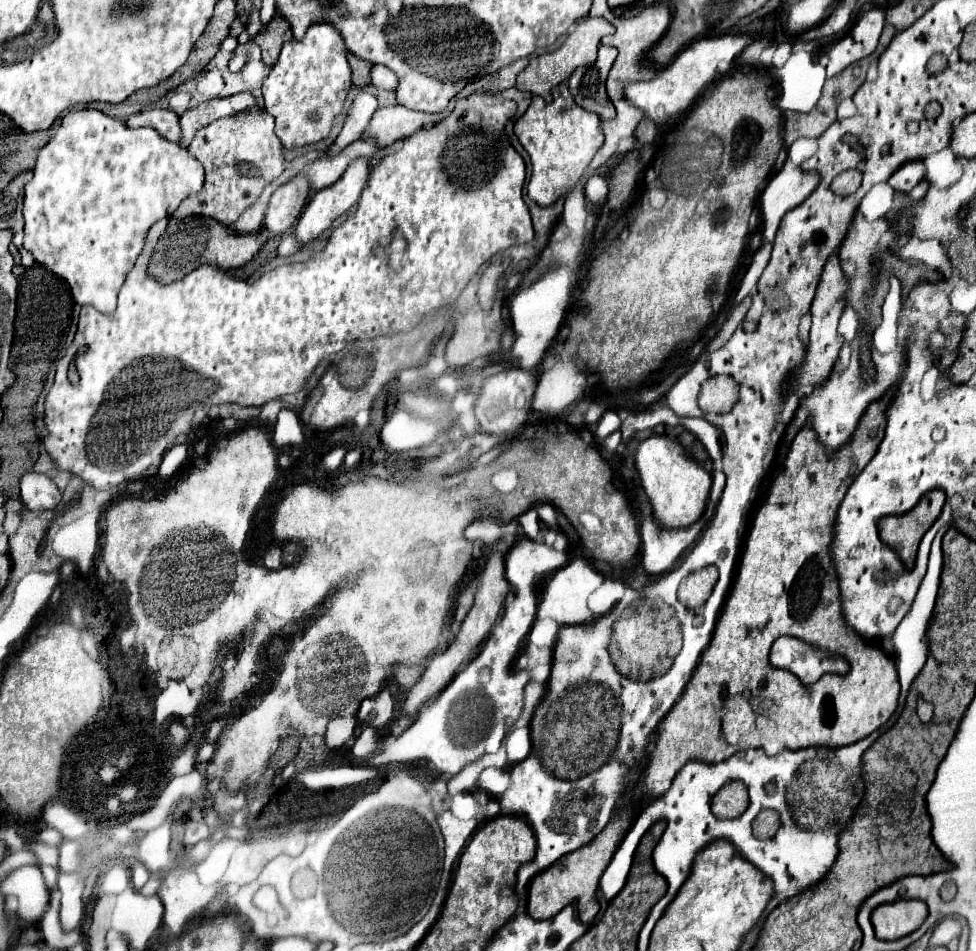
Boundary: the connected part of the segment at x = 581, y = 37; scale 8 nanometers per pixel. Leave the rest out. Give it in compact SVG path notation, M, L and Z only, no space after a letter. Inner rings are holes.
M584 17L576 29L570 33L570 37L550 55L538 55L534 59L530 59L528 67L524 71L520 71L518 75L518 81L516 81L516 87L520 91L530 91L532 95L540 95L544 97L546 101L552 101L552 89L566 81L572 71L580 65L590 65L592 61L596 61L596 51L600 47L600 39L604 35L612 35L614 27L606 21L606 19L600 19L600 17Z

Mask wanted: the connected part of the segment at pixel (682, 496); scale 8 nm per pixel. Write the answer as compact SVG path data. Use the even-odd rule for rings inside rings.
M654 435L642 441L636 449L636 471L650 499L654 519L658 519L662 527L668 529L688 527L696 523L698 517L704 513L712 477L698 463L684 455L684 449L678 441L664 435L662 437Z

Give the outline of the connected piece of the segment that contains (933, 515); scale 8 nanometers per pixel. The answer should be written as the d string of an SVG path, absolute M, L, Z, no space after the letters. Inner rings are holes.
M930 491L920 499L920 503L908 515L884 517L880 521L880 525L878 525L880 527L880 539L890 549L894 549L896 545L902 547L898 551L898 557L906 569L914 567L918 545L920 545L924 533L940 517L944 501L946 501L946 495L942 491Z

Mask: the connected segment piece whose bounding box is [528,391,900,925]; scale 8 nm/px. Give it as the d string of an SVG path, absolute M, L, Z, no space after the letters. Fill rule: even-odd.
M890 391L888 397L872 403L872 407L866 409L860 421L860 427L854 431L850 443L832 455L828 455L824 447L820 447L820 443L816 441L814 433L808 427L804 427L800 435L794 437L794 441L790 443L790 451L784 461L784 467L776 477L772 477L766 499L754 517L752 529L746 539L746 553L740 561L736 583L732 587L728 601L722 607L712 641L708 649L702 653L690 681L686 683L682 691L682 697L674 703L674 707L668 711L668 715L660 721L658 729L654 731L648 743L652 747L646 749L646 761L640 767L638 779L626 781L610 823L600 835L596 835L596 839L592 839L592 843L576 849L574 853L566 855L564 859L560 859L558 863L554 863L552 867L548 867L546 871L534 877L528 891L528 915L532 915L532 919L538 919L538 921L550 919L566 905L578 901L578 907L582 911L582 923L590 925L594 921L600 909L594 897L598 889L598 881L602 873L606 871L608 863L612 861L614 853L618 851L622 839L630 831L638 809L642 809L652 799L662 797L670 789L676 773L686 763L690 761L720 763L736 753L746 753L748 749L764 749L766 755L772 755L772 757L782 753L784 749L790 749L790 751L800 751L808 747L836 749L836 747L844 747L844 745L864 739L866 735L882 727L892 717L892 713L898 707L898 695L900 695L900 683L898 683L894 661L878 645L866 643L862 637L848 631L842 619L836 571L832 567L830 549L828 549L832 541L832 525L834 525L840 501L844 499L854 477L868 465L868 461L878 451L878 445L882 441L884 427L886 427L884 409L888 407L892 393L894 391ZM782 635L798 637L802 641L810 639L806 643L810 643L812 647L844 657L850 663L850 671L844 677L822 675L814 685L802 685L792 673L774 669L768 663L770 647ZM744 689L750 689L748 699L742 695ZM758 695L774 701L768 715L758 715L752 711L750 701Z

